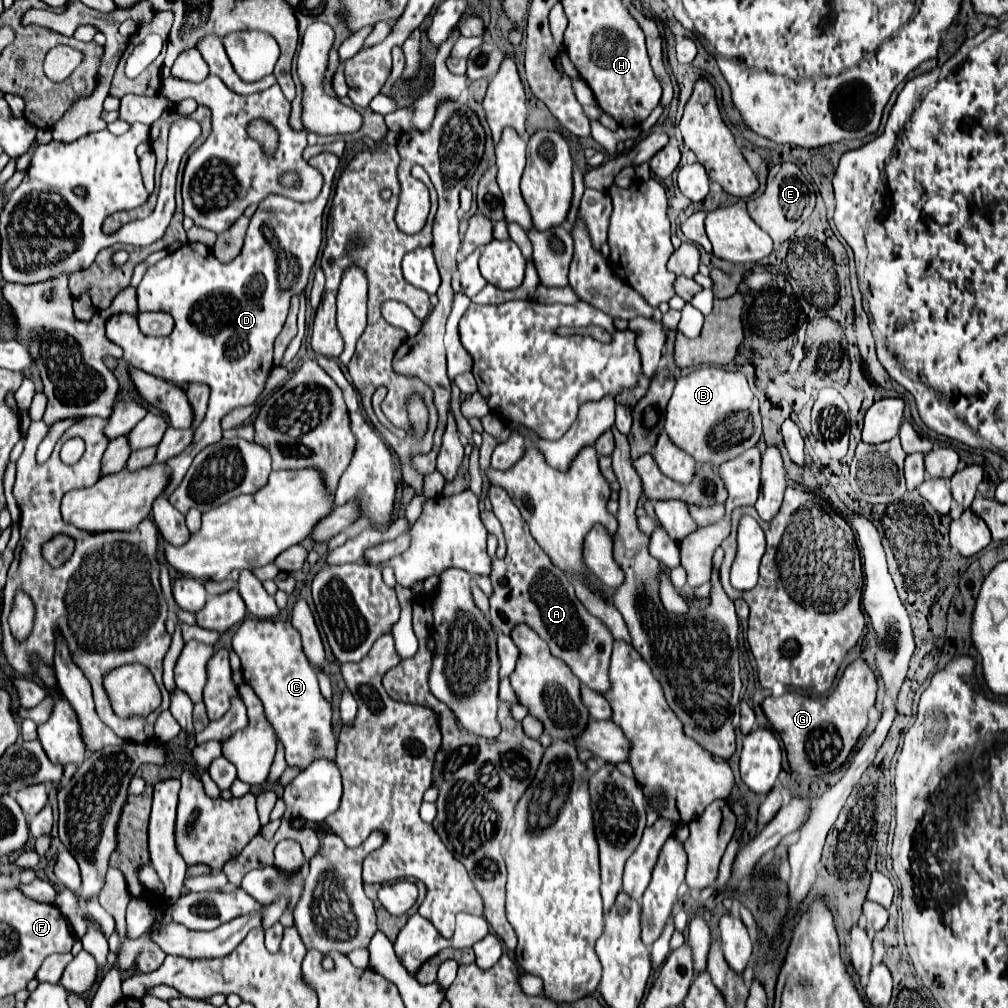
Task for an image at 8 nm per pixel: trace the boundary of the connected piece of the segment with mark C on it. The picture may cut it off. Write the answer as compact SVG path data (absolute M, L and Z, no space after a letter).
M245 618L233 636L233 650L241 658L245 682L263 702L265 716L285 746L287 764L305 768L315 758L335 758L337 742L331 726L333 712L319 692L317 674L311 668L311 662L301 648L301 636L291 622Z

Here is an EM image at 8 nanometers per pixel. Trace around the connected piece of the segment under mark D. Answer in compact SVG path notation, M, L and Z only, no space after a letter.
M331 152L317 154L309 160L313 168L317 168L323 176L323 190L313 202L295 202L291 198L273 194L267 196L257 212L251 216L247 236L243 250L239 256L235 256L231 262L221 264L209 246L205 244L185 244L179 250L167 254L163 260L159 260L155 266L147 270L141 284L137 286L137 298L139 298L139 312L169 312L175 320L175 328L171 336L165 338L153 338L145 336L139 330L137 316L135 314L115 314L107 322L107 338L123 348L123 360L147 374L153 374L157 378L163 378L167 382L173 382L177 386L189 384L189 382L203 382L211 386L211 398L209 408L205 414L205 420L195 430L191 446L187 446L185 452L179 456L167 460L167 466L171 468L171 482L165 490L169 494L179 486L183 480L187 468L191 466L193 458L209 444L217 444L221 440L221 420L227 412L251 406L259 398L259 394L265 388L265 382L273 368L273 342L283 330L291 298L301 294L307 288L311 268L315 264L323 240L323 215L329 201L334 185L335 173L339 166L339 158Z

